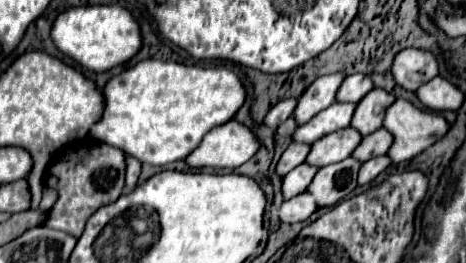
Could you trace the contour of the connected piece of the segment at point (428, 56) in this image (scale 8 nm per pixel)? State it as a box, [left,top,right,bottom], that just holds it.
[391,49,439,91]

